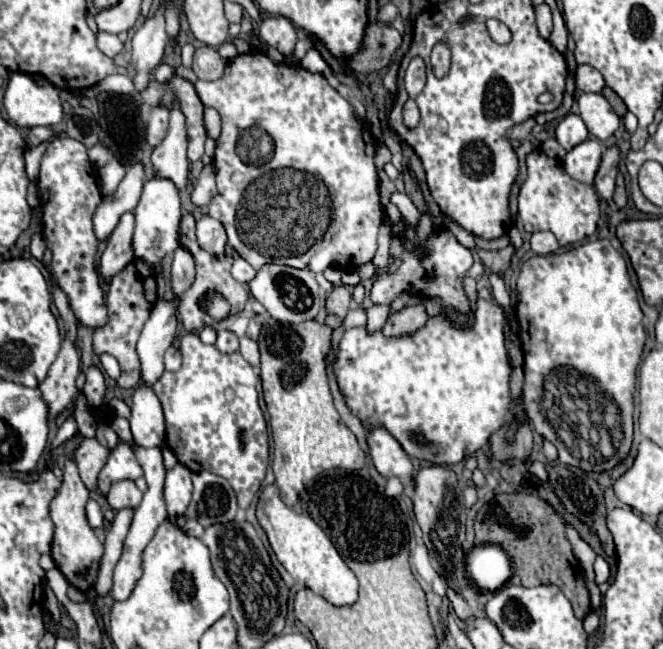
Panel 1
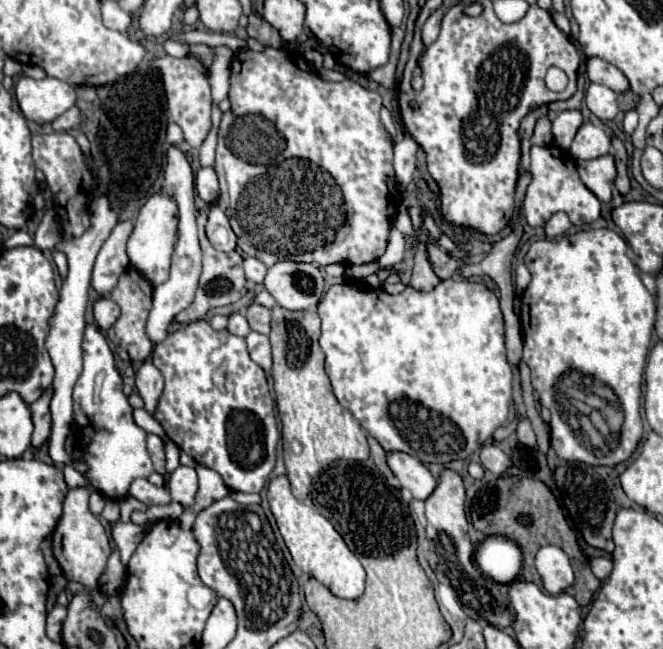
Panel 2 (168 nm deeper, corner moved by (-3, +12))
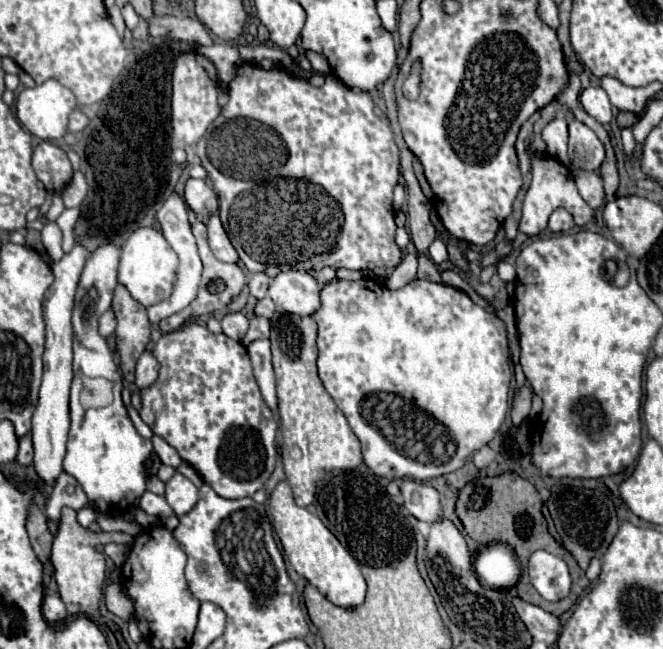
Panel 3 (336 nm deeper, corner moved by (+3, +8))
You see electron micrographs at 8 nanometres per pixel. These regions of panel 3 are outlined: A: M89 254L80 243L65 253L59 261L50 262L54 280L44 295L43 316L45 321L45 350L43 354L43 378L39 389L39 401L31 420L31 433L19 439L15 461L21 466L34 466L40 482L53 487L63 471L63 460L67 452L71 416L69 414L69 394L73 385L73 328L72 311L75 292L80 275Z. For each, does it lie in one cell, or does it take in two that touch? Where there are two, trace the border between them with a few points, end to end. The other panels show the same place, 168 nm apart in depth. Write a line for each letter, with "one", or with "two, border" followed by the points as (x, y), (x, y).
A: two, border (30, 434), (33, 449), (31, 464)

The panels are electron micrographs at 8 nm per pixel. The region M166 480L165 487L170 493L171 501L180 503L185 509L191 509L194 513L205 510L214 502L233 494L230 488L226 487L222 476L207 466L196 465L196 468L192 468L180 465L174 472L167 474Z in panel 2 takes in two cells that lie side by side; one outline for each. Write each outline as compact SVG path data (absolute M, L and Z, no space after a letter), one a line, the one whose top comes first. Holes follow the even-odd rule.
M180 465L174 472L167 474L165 487L170 493L171 501L178 502L191 509L198 493L199 480L196 469Z
M196 465L196 473L199 480L198 493L191 506L194 513L198 513L208 508L214 502L232 496L230 488L226 487L222 476L218 472L207 468L207 466Z

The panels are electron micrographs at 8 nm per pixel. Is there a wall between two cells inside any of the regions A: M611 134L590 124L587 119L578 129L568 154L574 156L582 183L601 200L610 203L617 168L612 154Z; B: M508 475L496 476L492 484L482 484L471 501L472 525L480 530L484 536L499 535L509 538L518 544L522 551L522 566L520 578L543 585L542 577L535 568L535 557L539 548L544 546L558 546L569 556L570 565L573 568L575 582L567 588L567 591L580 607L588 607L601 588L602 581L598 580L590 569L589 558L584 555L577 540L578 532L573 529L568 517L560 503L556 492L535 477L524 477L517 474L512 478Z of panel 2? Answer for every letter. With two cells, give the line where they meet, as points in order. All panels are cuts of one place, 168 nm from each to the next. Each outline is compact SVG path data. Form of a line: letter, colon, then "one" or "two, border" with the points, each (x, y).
A: two, border (611, 153), (605, 153), (592, 159), (575, 160)
B: one

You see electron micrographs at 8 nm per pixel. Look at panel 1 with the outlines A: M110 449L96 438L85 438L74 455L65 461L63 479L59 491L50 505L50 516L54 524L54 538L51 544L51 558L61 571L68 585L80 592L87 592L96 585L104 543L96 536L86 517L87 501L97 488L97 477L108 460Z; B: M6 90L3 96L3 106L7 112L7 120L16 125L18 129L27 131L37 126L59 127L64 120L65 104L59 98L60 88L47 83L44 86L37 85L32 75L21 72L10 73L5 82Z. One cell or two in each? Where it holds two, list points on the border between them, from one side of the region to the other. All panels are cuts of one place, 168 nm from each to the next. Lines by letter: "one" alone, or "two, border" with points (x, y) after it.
A: two, border (70, 458), (76, 466), (80, 479), (91, 491)
B: one

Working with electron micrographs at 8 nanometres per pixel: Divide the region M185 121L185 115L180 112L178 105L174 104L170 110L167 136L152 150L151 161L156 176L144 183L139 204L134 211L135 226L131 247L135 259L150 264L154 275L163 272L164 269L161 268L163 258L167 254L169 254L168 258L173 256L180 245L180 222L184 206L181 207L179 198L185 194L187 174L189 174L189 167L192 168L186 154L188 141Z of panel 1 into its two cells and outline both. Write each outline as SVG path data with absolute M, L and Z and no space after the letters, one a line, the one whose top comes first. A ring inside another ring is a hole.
M178 105L170 110L167 136L163 142L152 151L151 161L155 174L159 179L171 180L176 191L185 194L187 188L187 174L192 168L187 158L188 146L185 115L180 112Z
M157 175L145 182L139 204L134 211L135 226L131 247L135 259L144 260L151 265L154 275L163 272L163 258L173 256L180 245L180 222L184 206L181 207L182 195L176 191L171 180L159 179Z

